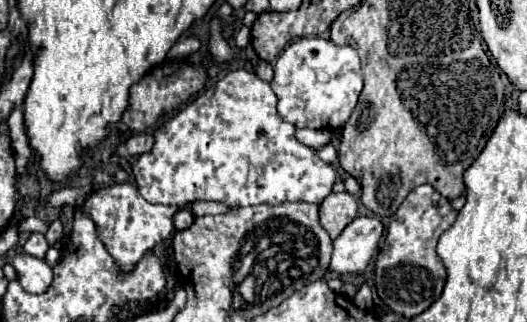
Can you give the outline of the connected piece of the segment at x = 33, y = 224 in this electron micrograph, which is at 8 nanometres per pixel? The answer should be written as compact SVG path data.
M28 218L28 220L20 222L20 232L42 232L44 234L46 228L48 228L48 224L40 218Z

